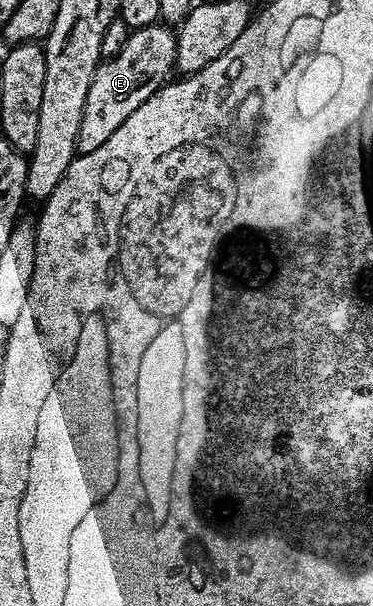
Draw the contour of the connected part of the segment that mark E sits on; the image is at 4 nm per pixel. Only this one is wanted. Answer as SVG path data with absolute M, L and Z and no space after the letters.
M159 21L150 23L145 28L132 30L118 53L104 58L100 62L99 66L95 68L93 81L89 85L89 97L85 97L85 109L81 113L81 129L77 129L76 152L90 153L98 146L105 145L105 141L109 141L109 137L113 137L113 133L117 133L117 129L121 129L125 117L129 117L129 113L133 113L133 109L137 109L142 103L149 101L149 97L153 97L153 93L168 82L172 76L171 71L173 73L173 66L176 64L175 37L176 32L170 26Z

